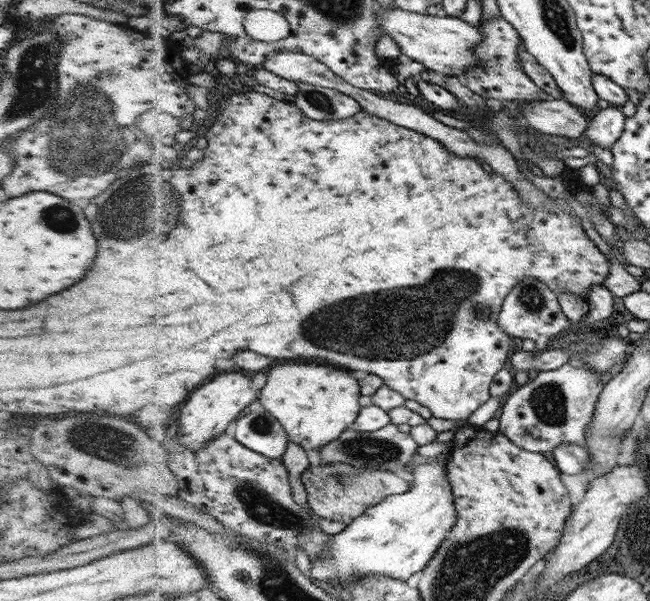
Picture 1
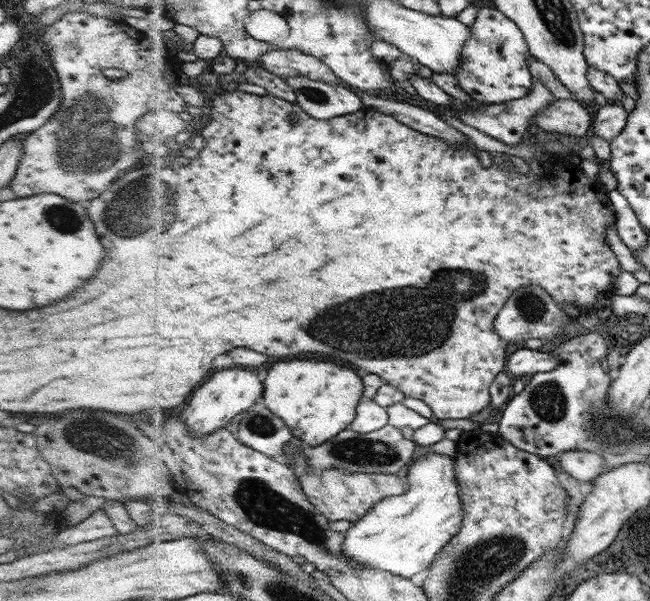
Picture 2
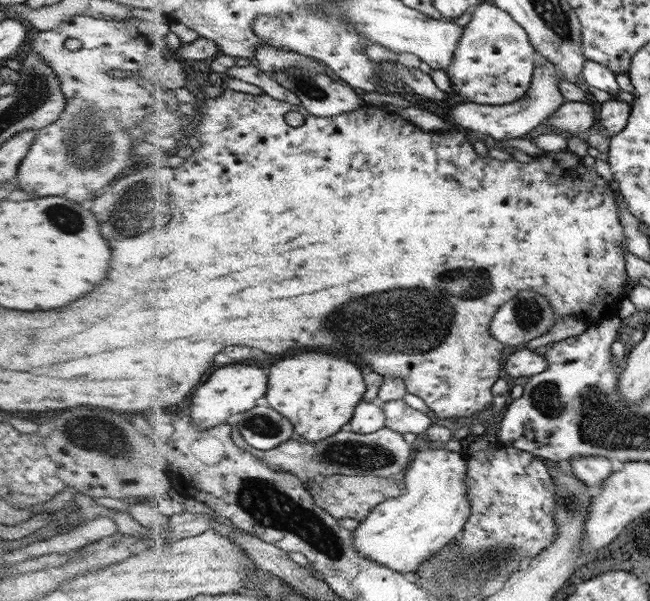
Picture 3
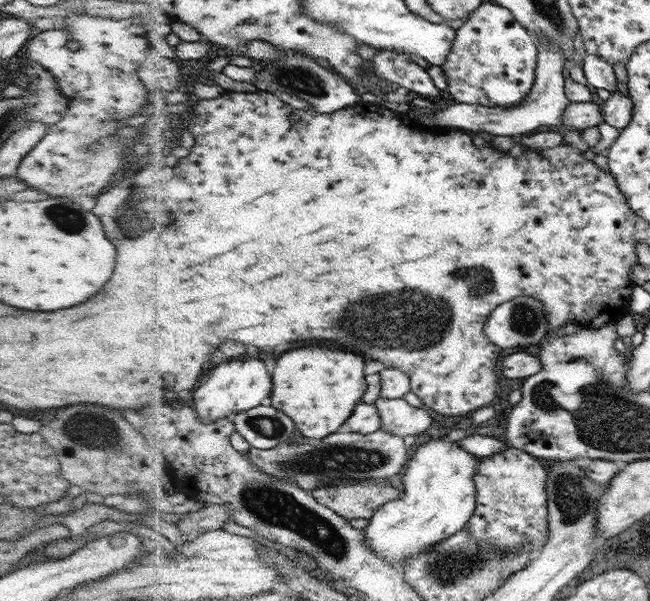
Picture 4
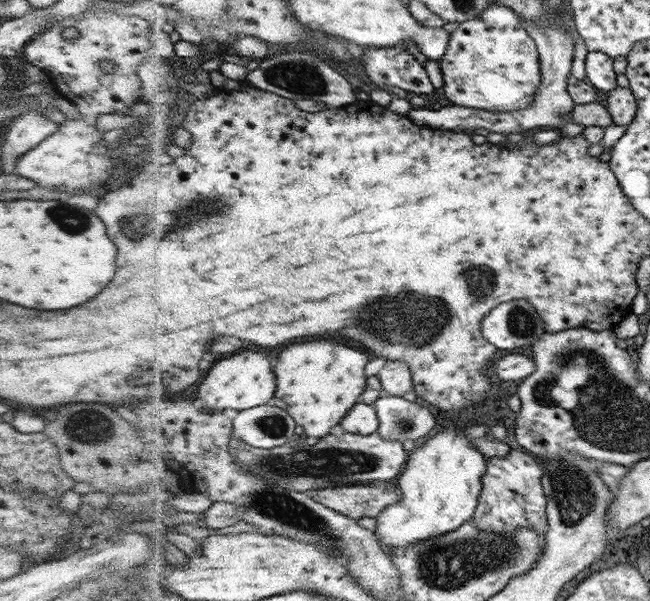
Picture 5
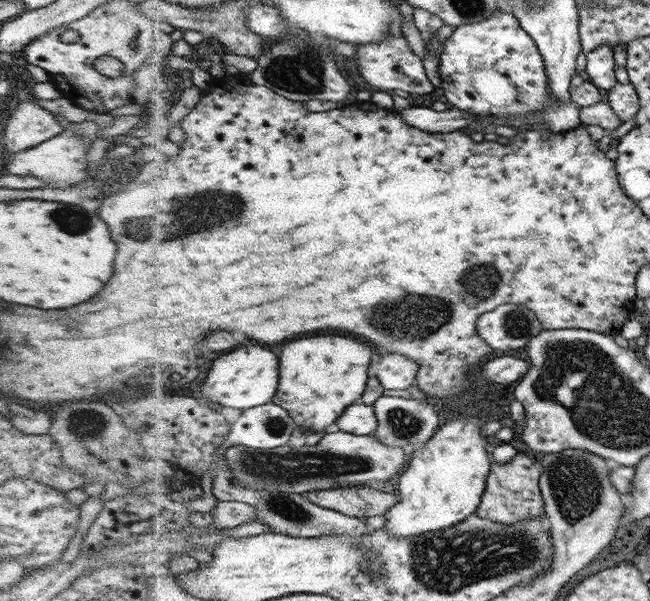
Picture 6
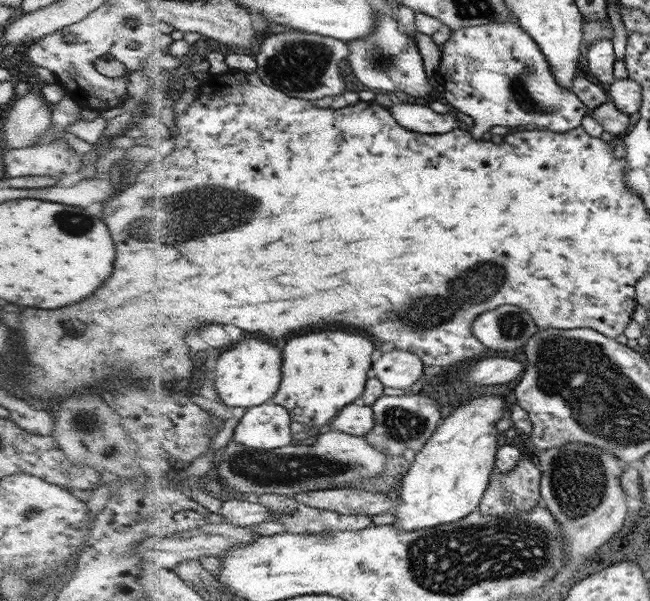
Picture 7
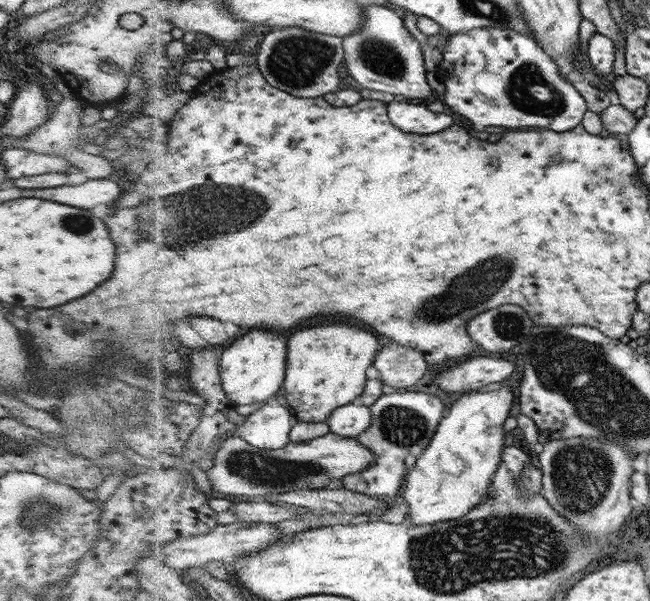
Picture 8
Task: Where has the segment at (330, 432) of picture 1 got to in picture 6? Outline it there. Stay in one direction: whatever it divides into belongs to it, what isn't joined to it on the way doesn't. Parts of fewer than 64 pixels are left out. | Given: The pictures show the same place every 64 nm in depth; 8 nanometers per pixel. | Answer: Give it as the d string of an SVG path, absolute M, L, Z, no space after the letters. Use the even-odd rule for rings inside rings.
M316 336L288 344L280 361L280 390L273 402L289 410L299 426L324 432L360 402L371 380L368 370L376 355L371 344L346 336Z

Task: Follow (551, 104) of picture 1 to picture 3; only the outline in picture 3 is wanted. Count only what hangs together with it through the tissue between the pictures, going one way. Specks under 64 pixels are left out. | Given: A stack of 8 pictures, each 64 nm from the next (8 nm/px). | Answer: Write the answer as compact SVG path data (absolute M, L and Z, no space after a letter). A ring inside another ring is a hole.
M565 100L556 109L555 116L548 120L550 128L558 128L562 132L570 132L572 135L580 134L584 130L588 130L597 123L598 105L594 100L589 102L571 102Z

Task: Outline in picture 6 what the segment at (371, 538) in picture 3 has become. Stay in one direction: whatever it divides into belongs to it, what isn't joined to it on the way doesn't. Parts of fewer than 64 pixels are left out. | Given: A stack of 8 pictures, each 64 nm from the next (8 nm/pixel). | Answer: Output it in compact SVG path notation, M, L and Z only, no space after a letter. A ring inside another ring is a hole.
M472 412L438 428L430 441L418 447L409 457L406 471L400 475L400 503L387 513L386 529L396 538L411 538L438 530L445 530L467 521L479 509L487 478L490 460L486 450L486 436L478 436L482 418Z

